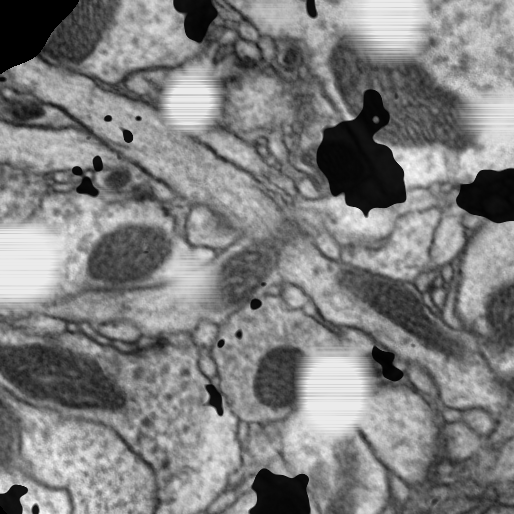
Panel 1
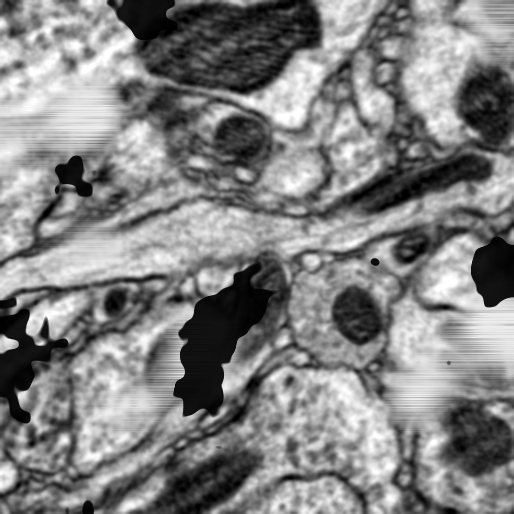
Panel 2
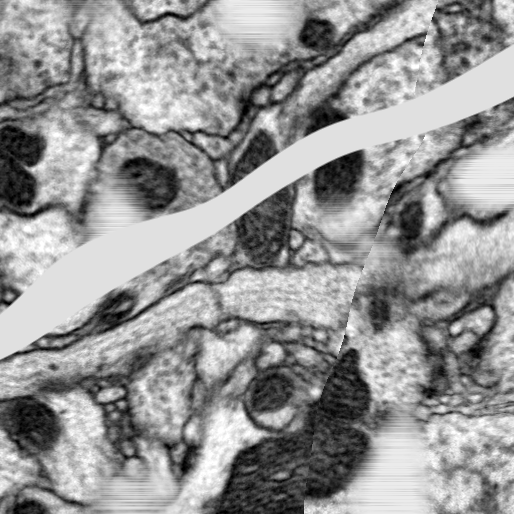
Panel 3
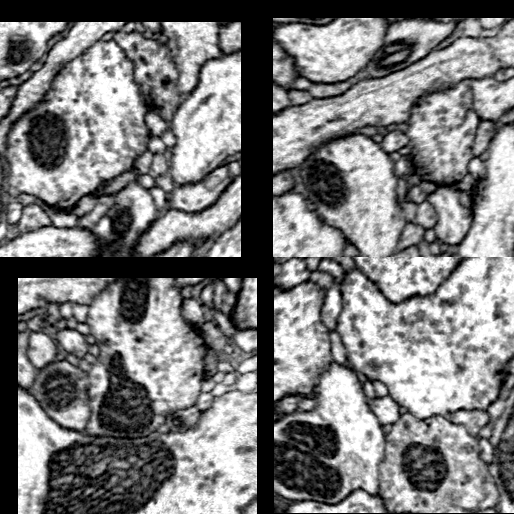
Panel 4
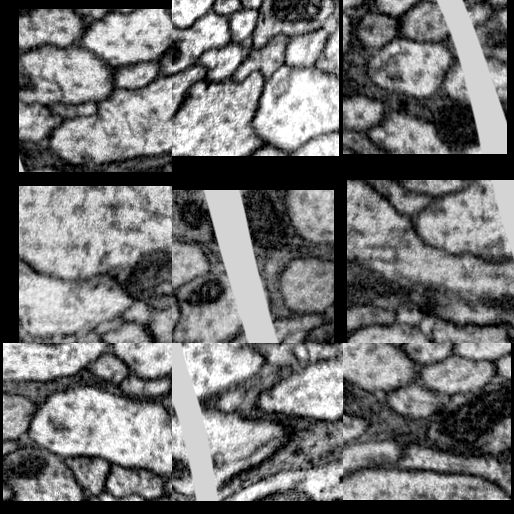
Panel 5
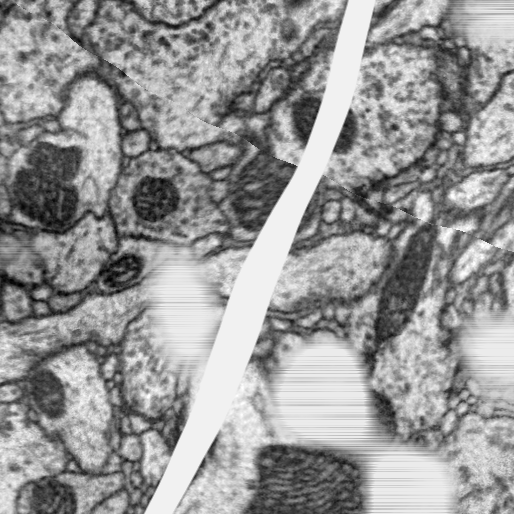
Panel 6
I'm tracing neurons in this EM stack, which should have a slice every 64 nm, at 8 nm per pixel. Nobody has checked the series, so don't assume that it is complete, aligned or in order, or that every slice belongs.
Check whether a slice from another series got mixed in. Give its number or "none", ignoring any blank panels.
5

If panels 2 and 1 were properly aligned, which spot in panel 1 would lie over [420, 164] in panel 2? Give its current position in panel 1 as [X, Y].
[432, 311]

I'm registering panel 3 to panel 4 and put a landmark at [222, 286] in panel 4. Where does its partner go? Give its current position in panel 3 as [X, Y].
[472, 325]

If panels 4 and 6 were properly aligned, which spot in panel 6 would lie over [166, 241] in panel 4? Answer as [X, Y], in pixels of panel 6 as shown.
[466, 248]

